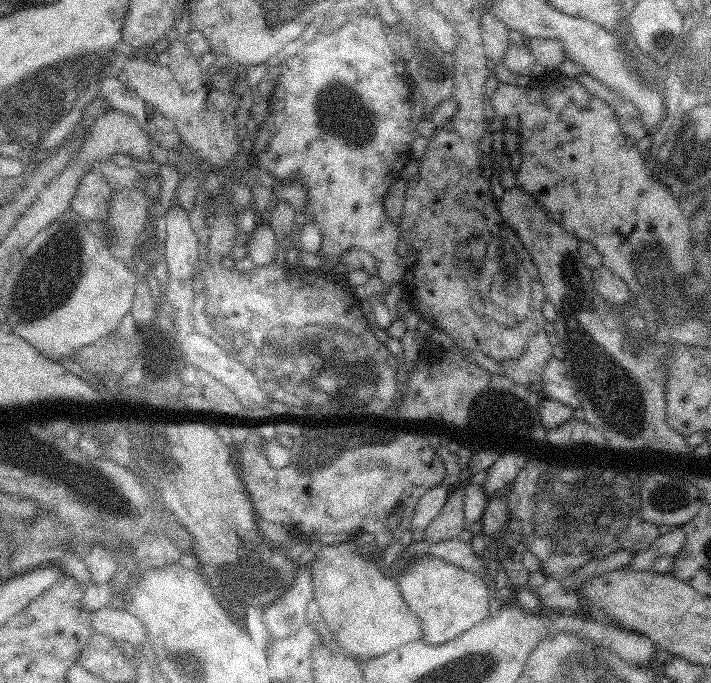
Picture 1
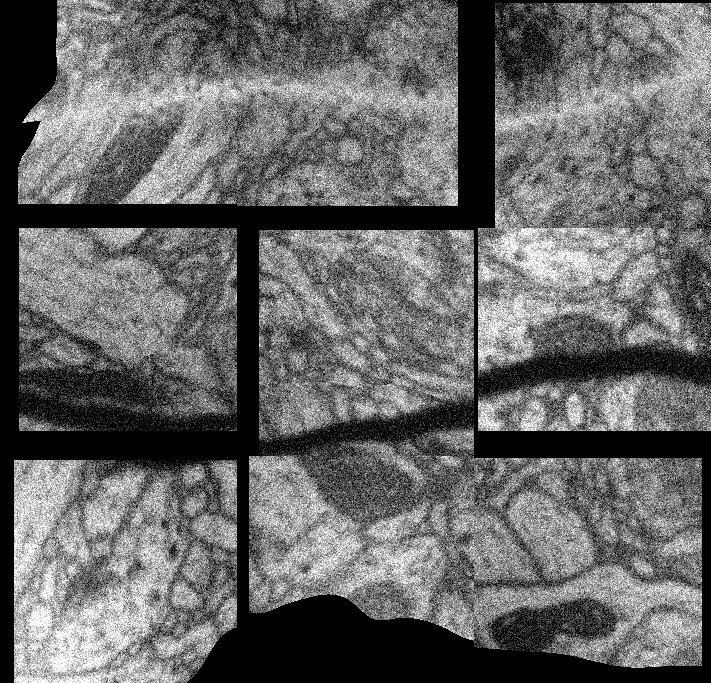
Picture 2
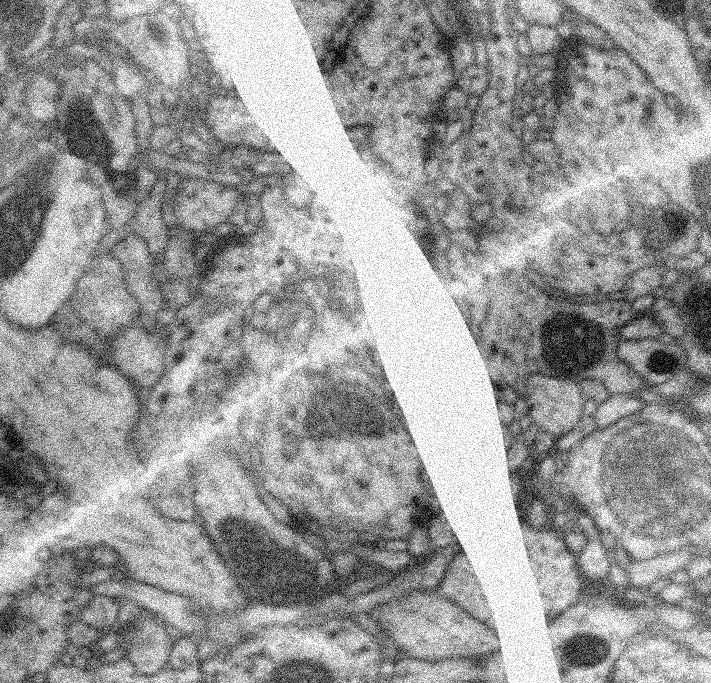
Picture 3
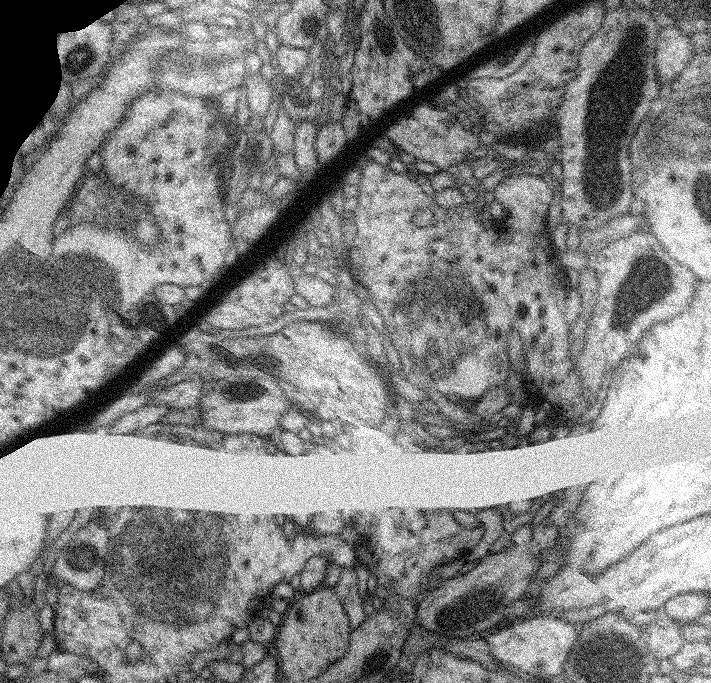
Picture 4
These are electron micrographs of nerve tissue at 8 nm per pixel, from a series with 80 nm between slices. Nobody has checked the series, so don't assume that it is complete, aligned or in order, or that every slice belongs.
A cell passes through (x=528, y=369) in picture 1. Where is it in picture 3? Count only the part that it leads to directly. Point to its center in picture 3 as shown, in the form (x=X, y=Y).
(x=647, y=281)

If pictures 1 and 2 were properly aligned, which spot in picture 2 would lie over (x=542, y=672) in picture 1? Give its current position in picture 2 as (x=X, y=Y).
(x=653, y=635)

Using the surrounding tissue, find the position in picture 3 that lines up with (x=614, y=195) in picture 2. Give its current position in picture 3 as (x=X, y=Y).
(x=532, y=187)

